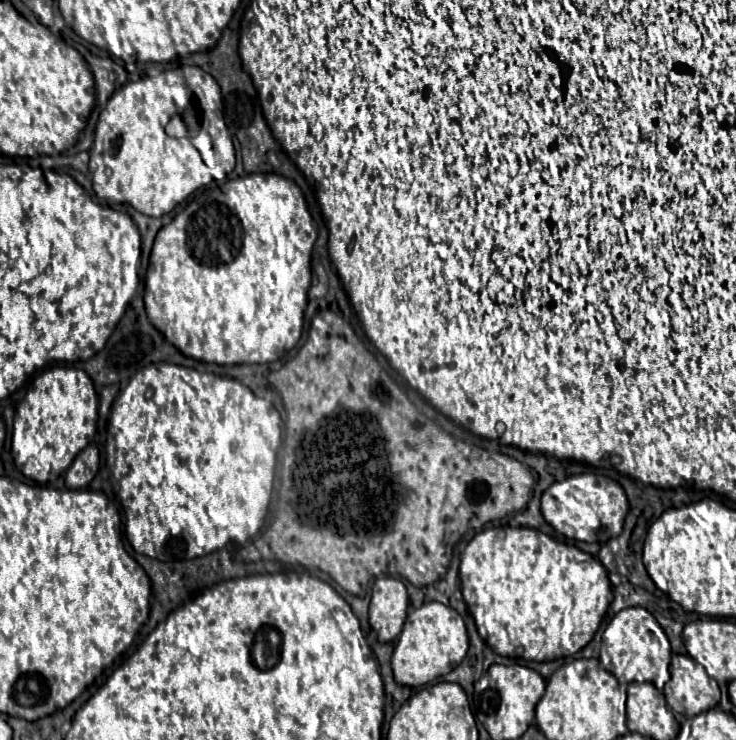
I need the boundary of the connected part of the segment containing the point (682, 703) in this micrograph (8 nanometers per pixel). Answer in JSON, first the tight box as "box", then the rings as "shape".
{"box":[663,654,717,718],"shape":[[[673,654],[669,672],[670,680],[663,693],[673,712],[693,718],[697,712],[717,706],[717,692],[711,688],[711,678],[691,656]]]}

